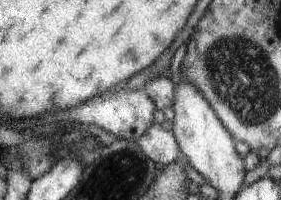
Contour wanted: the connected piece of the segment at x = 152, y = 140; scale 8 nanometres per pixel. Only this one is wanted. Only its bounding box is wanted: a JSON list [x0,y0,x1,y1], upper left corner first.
[136,124,182,167]

